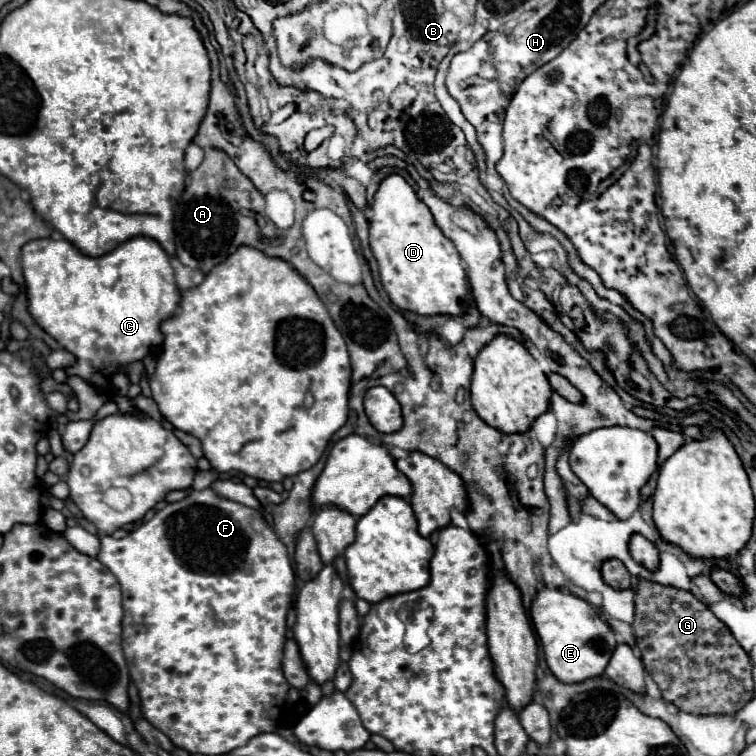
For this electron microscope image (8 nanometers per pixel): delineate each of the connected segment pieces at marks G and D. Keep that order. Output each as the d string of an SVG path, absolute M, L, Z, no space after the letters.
M639 581L635 587L633 631L647 673L651 673L653 681L659 685L663 699L673 703L679 711L685 711L689 715L731 715L743 709L755 697L751 677L753 665L749 655L727 629L727 625L721 623L709 611L709 607L705 607L689 591L663 587L651 581Z
M389 175L381 181L379 191L375 193L375 203L369 213L369 241L371 251L379 263L381 283L391 299L391 303L401 311L411 311L417 315L451 315L463 317L473 307L473 295L469 293L467 273L455 245L435 227L431 213L417 199L413 187L401 175Z

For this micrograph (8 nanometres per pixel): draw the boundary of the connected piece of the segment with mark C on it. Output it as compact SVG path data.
M133 237L127 243L121 243L115 251L103 257L87 257L79 253L69 241L29 241L21 251L23 277L27 285L27 303L29 313L35 323L49 333L65 351L73 353L75 363L65 367L67 377L77 375L93 387L109 395L113 391L111 377L135 361L143 361L151 347L163 343L161 323L169 319L179 305L179 287L175 283L175 271L169 263L169 255L161 245L147 237Z

